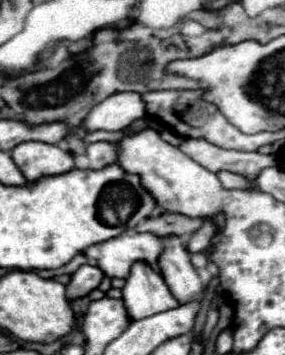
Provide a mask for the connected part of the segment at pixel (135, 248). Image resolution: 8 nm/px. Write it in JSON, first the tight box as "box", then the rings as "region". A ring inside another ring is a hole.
{"box":[97,231,163,279],"region":[[[125,231],[119,237],[101,243],[99,249],[101,249],[101,255],[97,261],[99,269],[103,269],[107,277],[127,279],[129,267],[139,259],[145,259],[155,269],[159,269],[157,261],[163,245],[161,245],[161,239],[151,233]]]}

